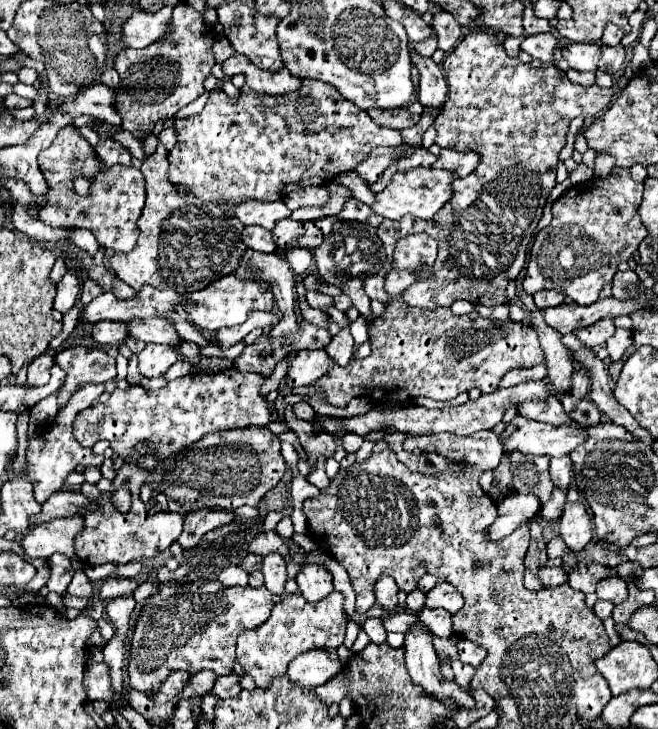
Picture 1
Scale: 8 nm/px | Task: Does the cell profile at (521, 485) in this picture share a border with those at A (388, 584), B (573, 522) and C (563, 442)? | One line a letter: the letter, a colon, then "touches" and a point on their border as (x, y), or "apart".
A: apart
B: apart
C: touches (529, 455)

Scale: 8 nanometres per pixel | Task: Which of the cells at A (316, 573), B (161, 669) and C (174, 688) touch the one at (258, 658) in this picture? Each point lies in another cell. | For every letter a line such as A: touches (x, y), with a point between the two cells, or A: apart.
A: touches (318, 601)
B: touches (251, 628)
C: apart

